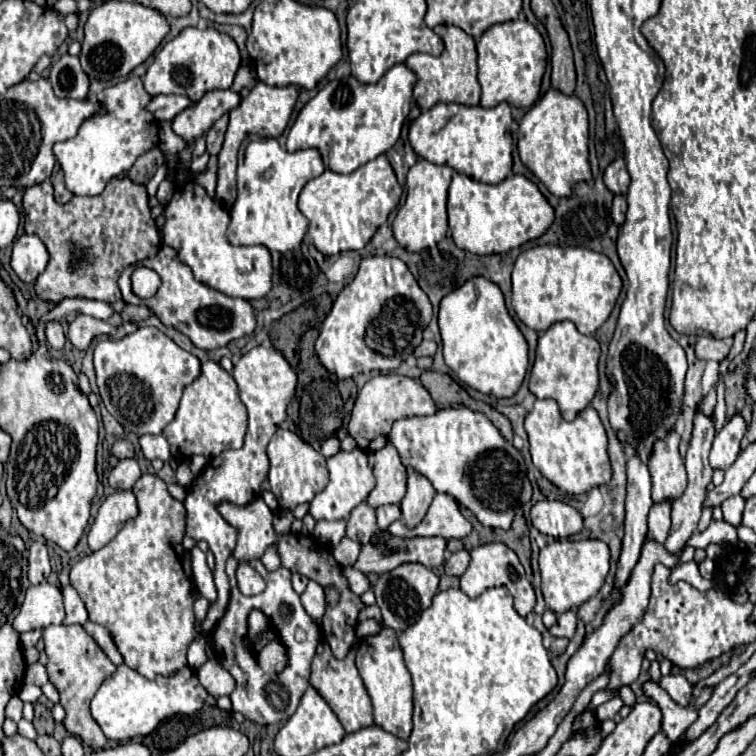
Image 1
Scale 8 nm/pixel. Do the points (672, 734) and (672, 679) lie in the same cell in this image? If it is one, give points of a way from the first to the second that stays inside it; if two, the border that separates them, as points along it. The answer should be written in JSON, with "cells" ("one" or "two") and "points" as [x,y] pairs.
{"cells":"two","points":[[660,683],[661,688],[683,708],[689,707],[695,701],[694,691],[696,688]]}

